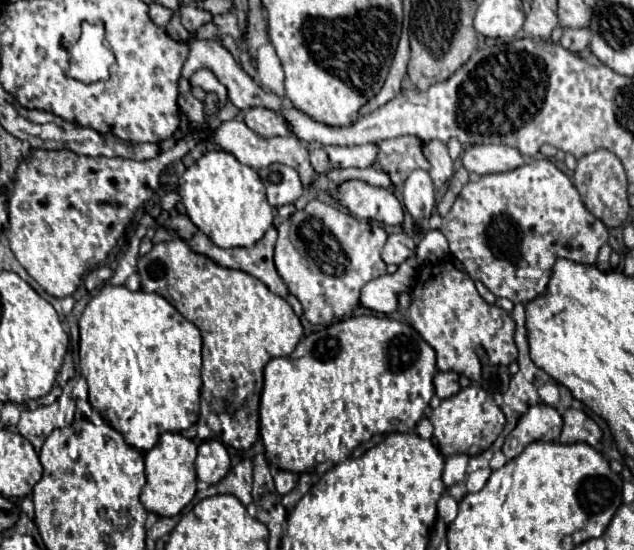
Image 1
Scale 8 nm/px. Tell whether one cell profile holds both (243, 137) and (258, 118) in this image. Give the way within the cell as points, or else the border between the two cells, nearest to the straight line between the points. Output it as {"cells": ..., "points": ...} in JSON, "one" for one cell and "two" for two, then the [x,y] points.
{"cells":"two","points":[[243,121],[253,132],[263,136],[263,138],[285,137],[289,136],[290,133]]}

